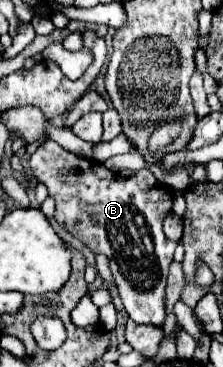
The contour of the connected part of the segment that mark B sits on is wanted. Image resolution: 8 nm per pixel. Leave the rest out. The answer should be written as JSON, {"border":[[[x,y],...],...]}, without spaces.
{"border":[[[54,141],[42,143],[32,153],[30,177],[44,183],[50,197],[54,197],[56,221],[74,229],[78,239],[94,253],[104,253],[108,257],[110,271],[130,319],[162,327],[166,319],[164,293],[168,267],[176,247],[176,241],[170,241],[162,231],[162,221],[172,207],[168,187],[160,183],[150,169],[142,169],[130,179],[102,167],[98,161],[64,151]]]}

